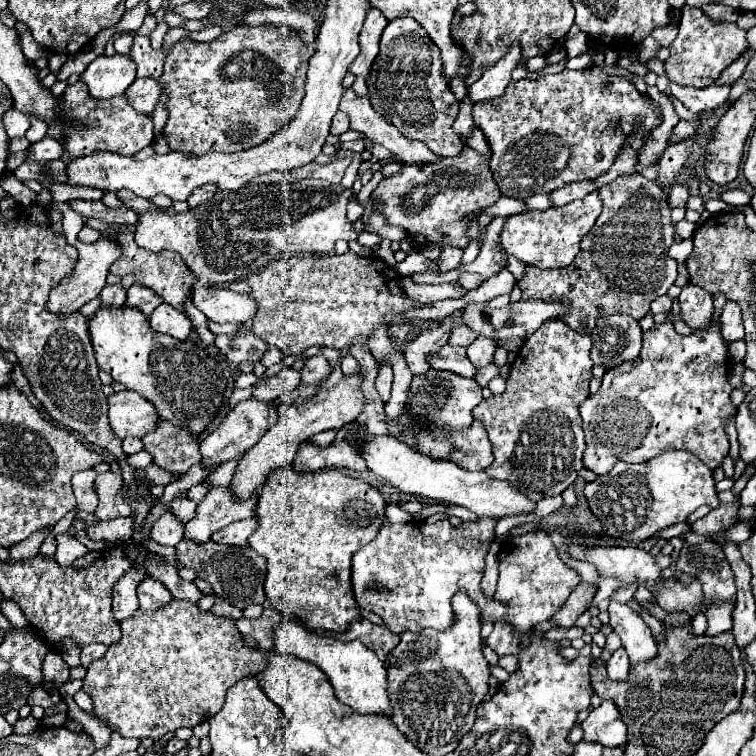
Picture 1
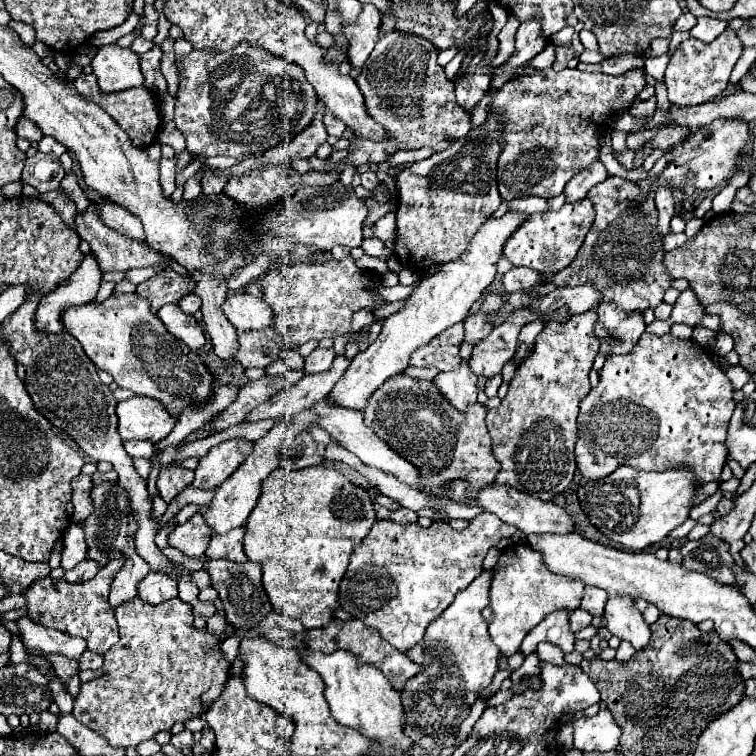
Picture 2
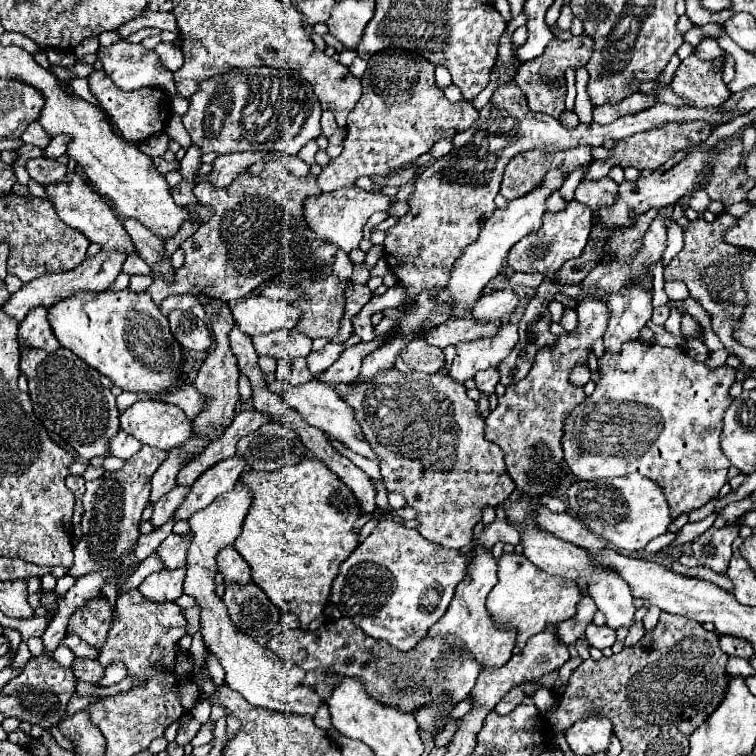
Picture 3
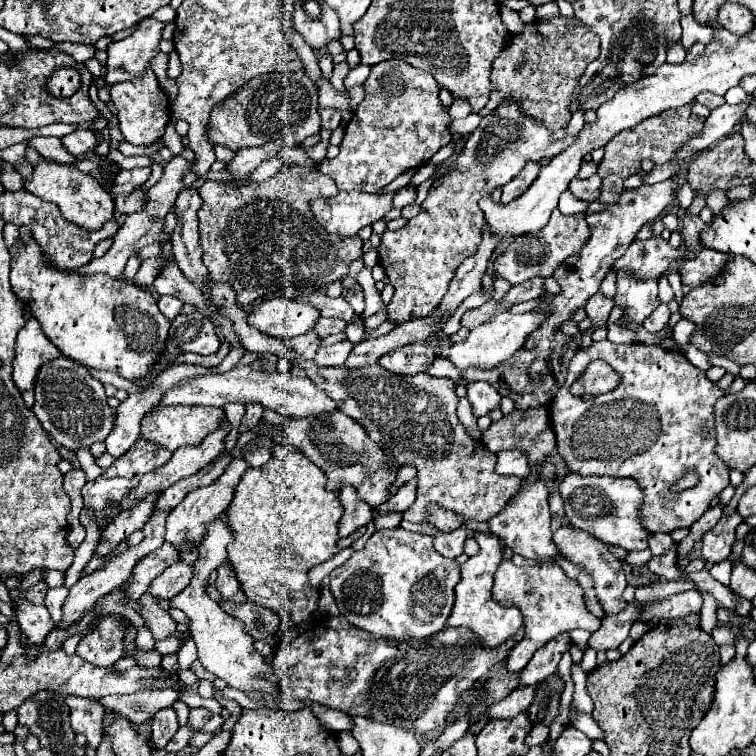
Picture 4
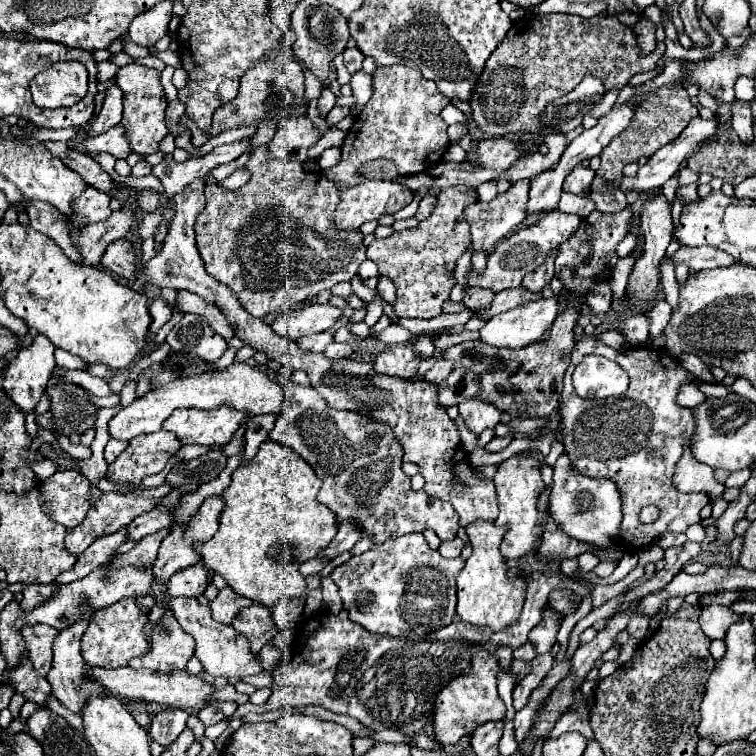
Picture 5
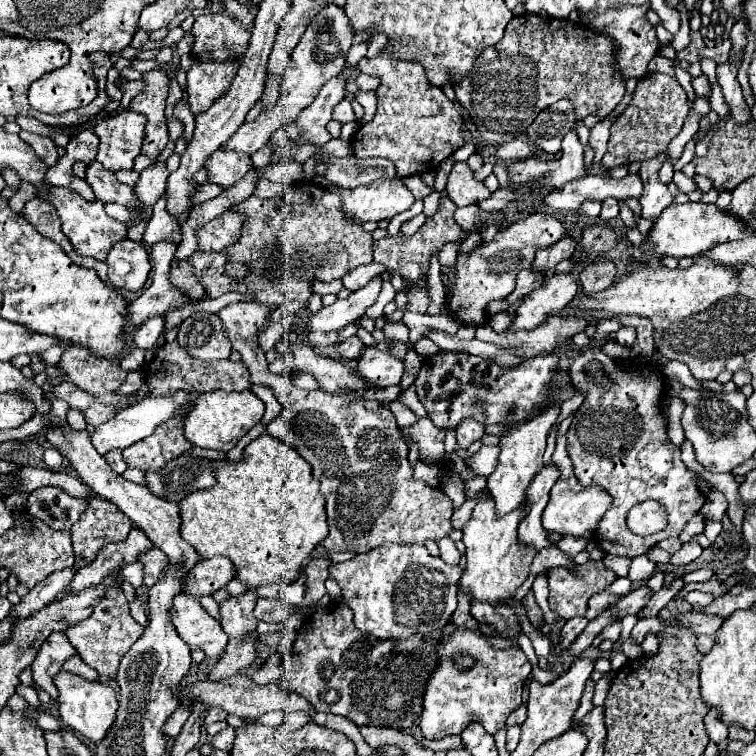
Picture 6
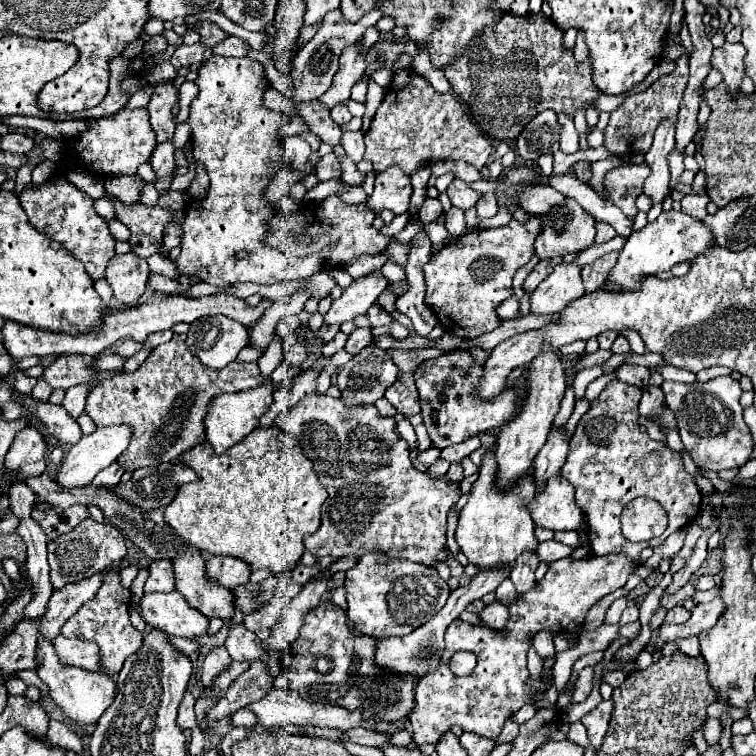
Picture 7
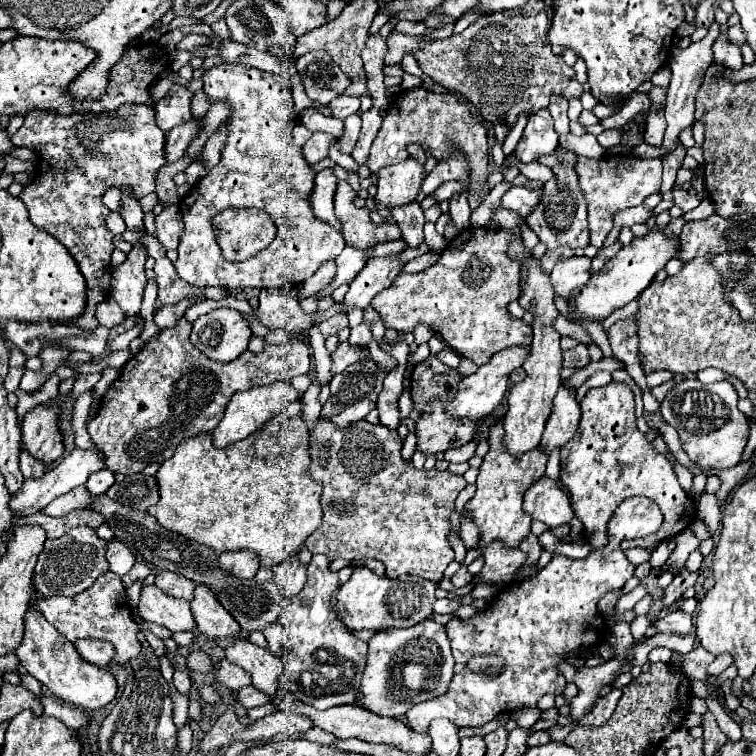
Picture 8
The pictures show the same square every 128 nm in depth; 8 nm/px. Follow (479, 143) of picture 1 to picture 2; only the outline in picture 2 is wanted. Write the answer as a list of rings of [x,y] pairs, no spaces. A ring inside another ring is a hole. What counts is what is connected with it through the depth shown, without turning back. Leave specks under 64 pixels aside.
[[[484,96],[484,100],[482,100],[482,104],[478,106],[476,104],[476,108],[472,110],[472,128],[480,128],[484,122],[486,122],[486,116],[488,116],[488,96]]]

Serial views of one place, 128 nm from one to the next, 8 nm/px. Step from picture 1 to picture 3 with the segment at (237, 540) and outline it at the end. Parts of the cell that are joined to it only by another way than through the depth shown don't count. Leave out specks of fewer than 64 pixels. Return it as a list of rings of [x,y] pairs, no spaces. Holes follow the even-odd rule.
[[[226,546],[218,552],[216,566],[226,582],[240,582],[240,584],[250,582],[250,566],[234,550],[234,546]]]

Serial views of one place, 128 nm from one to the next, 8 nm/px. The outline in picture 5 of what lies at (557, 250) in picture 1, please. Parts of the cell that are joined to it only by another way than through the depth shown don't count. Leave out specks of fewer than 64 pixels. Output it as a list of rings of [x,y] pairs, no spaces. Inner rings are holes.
[[[552,210],[548,212],[540,222],[536,222],[534,226],[528,226],[524,230],[514,232],[508,240],[500,240],[498,248],[488,256],[488,266],[484,270],[484,274],[476,274],[474,270],[470,272],[468,284],[470,286],[480,286],[480,288],[490,288],[494,292],[502,292],[506,288],[518,288],[522,284],[522,278],[528,272],[534,272],[540,264],[544,264],[544,260],[548,258],[550,252],[558,250],[562,242],[566,242],[576,228],[580,226],[580,216],[574,214],[564,214],[560,210]]]

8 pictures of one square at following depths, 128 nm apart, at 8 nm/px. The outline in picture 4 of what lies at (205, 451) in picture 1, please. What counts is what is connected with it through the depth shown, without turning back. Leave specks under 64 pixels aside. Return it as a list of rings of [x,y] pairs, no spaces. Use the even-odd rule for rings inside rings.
[[[234,458],[232,464],[224,470],[224,474],[218,480],[214,480],[208,486],[202,486],[202,488],[196,488],[192,492],[188,492],[188,496],[170,512],[170,516],[166,520],[166,542],[174,544],[178,550],[182,548],[184,540],[192,540],[198,546],[202,542],[202,536],[204,536],[204,524],[214,520],[218,514],[222,514],[230,506],[230,502],[234,498],[234,488],[238,484],[240,476],[246,470],[248,470],[248,462]]]

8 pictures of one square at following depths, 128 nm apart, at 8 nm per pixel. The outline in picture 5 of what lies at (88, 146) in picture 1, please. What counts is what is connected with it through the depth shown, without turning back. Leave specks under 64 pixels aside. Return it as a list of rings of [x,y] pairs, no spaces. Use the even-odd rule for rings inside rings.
[[[142,64],[122,66],[116,74],[116,82],[120,80],[120,90],[124,92],[124,116],[120,126],[124,128],[130,148],[138,154],[154,154],[158,152],[158,142],[168,134],[164,124],[166,98],[160,86],[160,72]]]

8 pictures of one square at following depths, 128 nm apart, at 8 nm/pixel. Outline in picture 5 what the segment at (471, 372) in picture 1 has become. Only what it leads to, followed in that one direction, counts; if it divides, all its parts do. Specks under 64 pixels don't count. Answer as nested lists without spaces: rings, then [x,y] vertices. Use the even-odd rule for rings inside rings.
[[[388,346],[384,348],[374,360],[372,366],[376,372],[384,372],[388,376],[400,376],[400,378],[416,378],[420,358],[418,354],[408,346]]]

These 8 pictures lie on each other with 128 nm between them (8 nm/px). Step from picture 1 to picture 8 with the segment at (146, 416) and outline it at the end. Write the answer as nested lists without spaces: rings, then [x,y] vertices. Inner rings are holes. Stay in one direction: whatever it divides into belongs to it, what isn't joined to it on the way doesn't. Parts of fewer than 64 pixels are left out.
[[[284,380],[282,382],[272,382],[268,386],[260,386],[260,388],[250,388],[246,392],[236,392],[230,398],[230,402],[224,410],[224,416],[222,416],[220,424],[212,432],[214,446],[216,448],[226,448],[226,446],[230,446],[238,440],[248,438],[252,432],[260,430],[272,416],[280,414],[286,408],[286,404],[298,400],[298,396],[300,396],[298,390],[294,390],[294,386],[290,382],[284,382]]]

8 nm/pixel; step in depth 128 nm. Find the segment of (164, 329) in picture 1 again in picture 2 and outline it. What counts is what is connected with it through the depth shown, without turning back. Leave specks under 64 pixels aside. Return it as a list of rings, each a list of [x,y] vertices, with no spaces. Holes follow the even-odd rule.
[[[168,304],[168,306],[162,306],[156,314],[166,330],[176,336],[178,340],[182,340],[188,348],[192,350],[198,350],[202,344],[204,344],[204,332],[202,332],[202,326],[194,320],[194,316],[182,312],[182,308],[178,304]]]

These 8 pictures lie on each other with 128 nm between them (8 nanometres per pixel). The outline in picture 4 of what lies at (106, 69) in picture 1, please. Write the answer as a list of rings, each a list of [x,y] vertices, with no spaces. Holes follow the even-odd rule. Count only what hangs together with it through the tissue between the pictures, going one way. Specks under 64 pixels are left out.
[[[146,18],[138,24],[136,32],[120,42],[112,42],[108,46],[108,60],[106,60],[106,86],[100,90],[100,98],[108,102],[108,86],[116,82],[134,80],[142,76],[148,68],[152,58],[160,52],[160,32],[164,28],[164,22],[156,22],[152,18]]]

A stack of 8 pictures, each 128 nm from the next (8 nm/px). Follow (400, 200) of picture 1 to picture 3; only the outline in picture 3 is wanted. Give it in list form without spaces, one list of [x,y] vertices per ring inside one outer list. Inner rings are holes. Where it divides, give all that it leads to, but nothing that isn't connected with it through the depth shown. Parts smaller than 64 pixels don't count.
[[[510,80],[494,92],[490,102],[480,110],[478,120],[468,130],[454,136],[454,146],[450,154],[434,160],[432,166],[424,168],[422,174],[414,178],[414,192],[408,200],[410,210],[386,230],[384,258],[400,284],[406,286],[408,296],[412,296],[412,292],[420,292],[420,288],[440,288],[440,284],[448,280],[448,268],[452,268],[452,264],[460,258],[462,248],[476,240],[484,222],[494,214],[494,198],[500,190],[504,166],[512,156],[516,156],[516,152],[524,152],[528,148],[560,150],[572,148],[572,144],[602,146],[606,140],[624,140],[638,132],[660,128],[668,122],[704,120],[712,126],[718,126],[722,124],[724,114],[726,112],[722,110],[722,106],[674,108],[656,102],[652,108],[646,108],[634,116],[626,116],[626,128],[622,116],[618,118],[620,122],[614,120],[608,126],[590,122],[566,130],[558,118],[542,112],[530,112],[522,90],[516,86],[514,80]]]

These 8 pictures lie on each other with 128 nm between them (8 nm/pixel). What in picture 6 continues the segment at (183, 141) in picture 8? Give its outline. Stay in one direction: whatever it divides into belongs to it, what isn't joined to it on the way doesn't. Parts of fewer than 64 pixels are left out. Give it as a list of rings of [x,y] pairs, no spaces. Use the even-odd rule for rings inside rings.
[[[152,164],[150,168],[140,172],[138,182],[134,184],[134,192],[136,192],[136,200],[138,200],[138,210],[136,208],[128,208],[130,220],[126,222],[126,228],[132,228],[136,224],[140,224],[144,220],[144,216],[152,214],[152,206],[158,202],[158,198],[164,194],[164,184],[168,178],[168,170],[166,164]]]

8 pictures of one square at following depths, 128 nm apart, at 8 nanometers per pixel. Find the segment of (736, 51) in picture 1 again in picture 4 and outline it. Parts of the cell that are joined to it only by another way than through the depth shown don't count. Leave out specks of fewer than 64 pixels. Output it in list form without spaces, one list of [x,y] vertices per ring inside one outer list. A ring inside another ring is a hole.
[[[704,92],[704,94],[696,96],[696,102],[700,102],[700,104],[704,104],[704,106],[708,106],[710,110],[714,110],[714,108],[722,106],[722,104],[724,104],[726,100],[724,100],[724,96],[716,96],[716,94],[710,94],[710,92]]]

